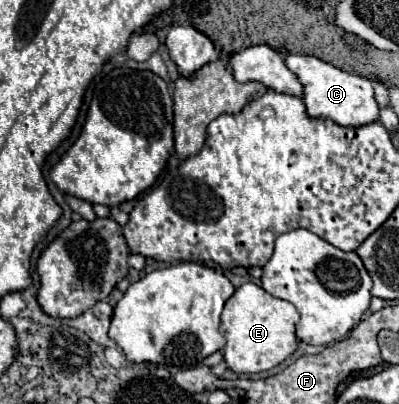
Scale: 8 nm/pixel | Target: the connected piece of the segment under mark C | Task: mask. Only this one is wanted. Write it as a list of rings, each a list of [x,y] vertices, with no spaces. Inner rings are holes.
[[[285,56],[285,64],[291,72],[295,72],[305,86],[303,102],[307,106],[309,116],[313,118],[331,118],[339,126],[365,126],[379,120],[379,106],[373,94],[373,82],[365,76],[343,72],[315,56]]]

